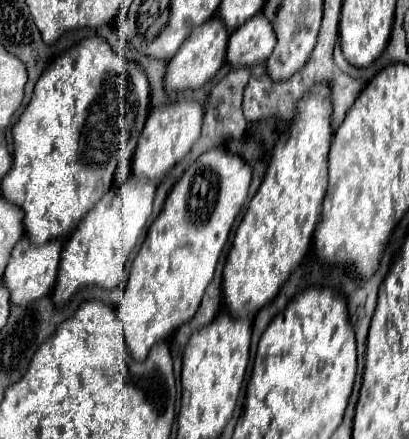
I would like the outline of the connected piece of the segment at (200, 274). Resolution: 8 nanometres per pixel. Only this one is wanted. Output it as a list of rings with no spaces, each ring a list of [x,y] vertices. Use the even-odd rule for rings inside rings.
[[[217,147],[203,153],[171,189],[163,211],[151,223],[147,237],[133,261],[123,299],[115,307],[115,313],[122,323],[125,341],[133,359],[143,361],[149,349],[157,341],[169,339],[179,329],[179,325],[187,323],[197,313],[203,293],[213,279],[217,259],[227,243],[235,217],[239,215],[241,205],[247,199],[249,183],[251,183],[251,165],[243,157],[237,157]]]

